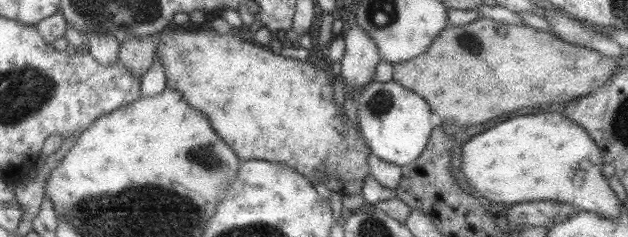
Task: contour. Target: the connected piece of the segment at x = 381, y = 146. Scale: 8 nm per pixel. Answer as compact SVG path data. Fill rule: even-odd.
M372 81L359 90L357 96L357 120L369 150L377 158L400 167L412 163L426 147L431 134L427 102L394 81Z

